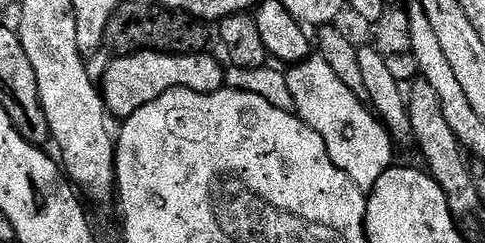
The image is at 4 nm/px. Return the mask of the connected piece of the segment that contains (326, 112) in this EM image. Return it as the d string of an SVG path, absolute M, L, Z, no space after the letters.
M309 56L303 62L289 65L286 70L290 84L290 96L294 96L295 113L318 136L322 136L322 144L326 144L326 152L330 152L330 160L358 188L370 192L374 184L393 165L393 135L384 127L383 121L366 105L365 99L357 91L346 88L334 68L330 68L327 58Z

